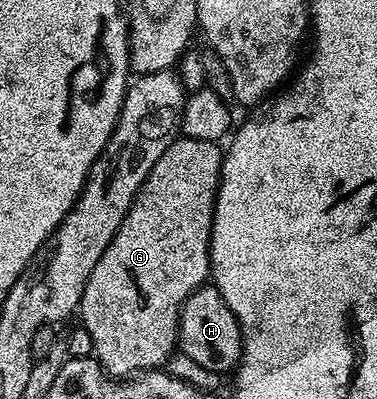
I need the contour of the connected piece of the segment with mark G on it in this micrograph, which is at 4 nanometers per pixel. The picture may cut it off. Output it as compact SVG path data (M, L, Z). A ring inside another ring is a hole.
M179 136L177 141L171 143L168 151L164 151L164 155L160 155L160 159L156 159L156 167L152 167L152 171L148 171L148 179L144 179L140 191L134 196L132 207L124 215L124 223L120 223L112 243L108 243L104 255L100 255L100 263L96 263L96 267L92 267L92 275L88 275L88 283L84 283L84 295L80 299L76 313L77 316L82 316L81 328L86 329L88 335L92 335L93 356L98 364L116 379L124 379L129 375L141 374L147 369L165 366L175 352L178 339L178 316L184 299L188 299L188 295L192 295L192 291L196 291L201 285L207 284L210 277L210 232L214 218L214 200L218 194L218 180L222 174L223 156L223 146L217 141Z

